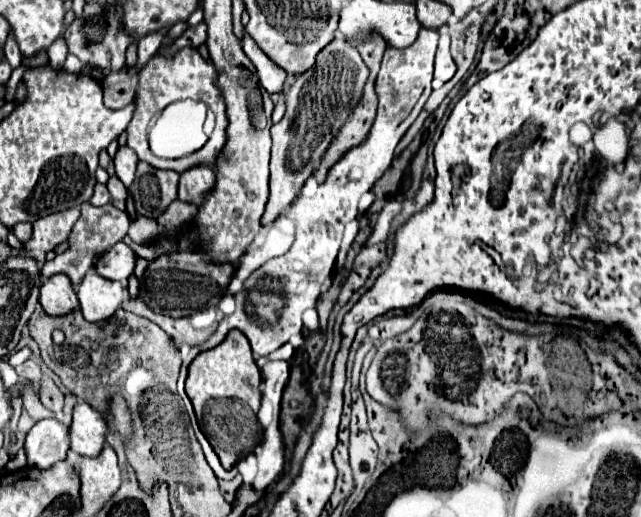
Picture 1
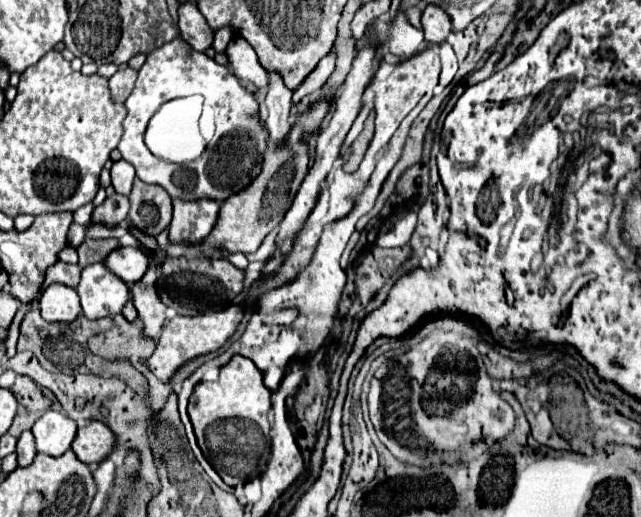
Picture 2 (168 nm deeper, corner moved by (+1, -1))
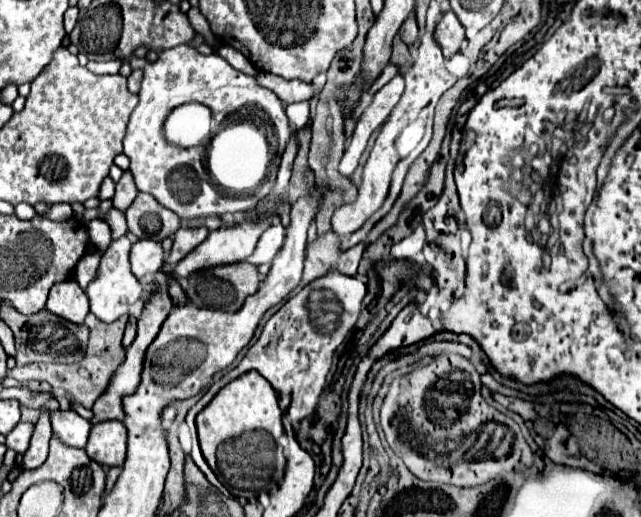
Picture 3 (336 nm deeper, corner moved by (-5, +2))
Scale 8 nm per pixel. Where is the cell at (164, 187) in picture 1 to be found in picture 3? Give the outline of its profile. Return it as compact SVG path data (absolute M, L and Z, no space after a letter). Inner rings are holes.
M139 192L131 208L125 212L129 232L137 238L149 238L155 242L165 240L179 228L177 214L169 212L167 208L161 208L153 196Z

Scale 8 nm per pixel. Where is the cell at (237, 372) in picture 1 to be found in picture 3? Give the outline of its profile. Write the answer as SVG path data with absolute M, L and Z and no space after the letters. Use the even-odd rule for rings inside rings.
M247 372L237 380L229 382L223 390L219 390L219 394L209 402L209 406L197 414L197 434L199 434L199 446L203 458L207 460L209 468L223 482L225 488L233 492L237 490L237 492L251 492L251 494L259 494L271 488L273 472L275 472L277 440L285 432L281 418L283 412L279 408L277 394L259 372Z

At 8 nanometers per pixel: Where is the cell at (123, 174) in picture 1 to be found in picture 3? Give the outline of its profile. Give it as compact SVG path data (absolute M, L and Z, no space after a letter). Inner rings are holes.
M127 170L127 172L123 172L123 178L117 182L117 190L113 196L113 208L125 212L133 204L135 196L137 196L137 188L135 188L131 172Z

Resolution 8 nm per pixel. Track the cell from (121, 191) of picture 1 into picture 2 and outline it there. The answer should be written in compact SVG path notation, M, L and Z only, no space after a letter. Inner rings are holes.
M113 193L99 207L95 207L91 221L105 223L105 225L121 223L123 219L127 219L127 213L129 213L127 197L125 195L119 195L119 193Z

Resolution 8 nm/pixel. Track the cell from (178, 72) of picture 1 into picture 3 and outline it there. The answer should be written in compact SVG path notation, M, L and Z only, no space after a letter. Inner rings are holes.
M181 44L171 50L163 50L157 62L141 60L141 68L145 72L145 78L139 90L139 104L129 118L127 136L123 140L123 154L131 160L129 170L133 174L137 190L153 194L161 206L173 210L179 218L223 216L227 212L235 214L235 212L247 212L255 208L257 202L269 194L271 182L263 182L257 188L257 192L251 196L217 194L215 186L211 184L209 172L205 170L205 146L179 148L167 142L163 136L163 122L173 108L187 104L187 102L197 102L197 104L207 106L215 122L225 122L227 118L231 124L257 126L257 122L267 122L265 128L271 130L273 134L271 138L275 144L273 146L273 152L275 152L273 170L275 170L293 134L289 118L285 116L283 102L277 100L277 96L271 90L257 84L253 76L247 76L235 70L221 56L217 54L203 56L187 44ZM179 82L191 82L191 84L179 84ZM261 112L265 114L267 120L261 120Z

